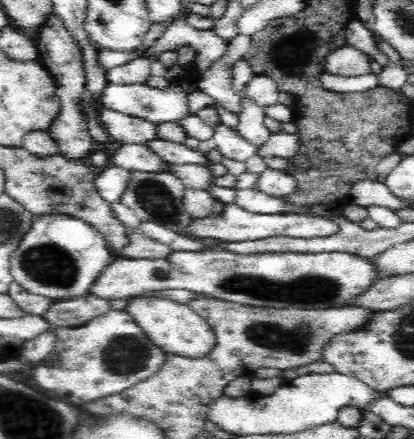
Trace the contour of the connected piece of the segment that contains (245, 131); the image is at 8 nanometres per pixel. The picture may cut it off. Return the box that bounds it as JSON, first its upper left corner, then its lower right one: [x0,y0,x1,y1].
[237,99,274,145]

